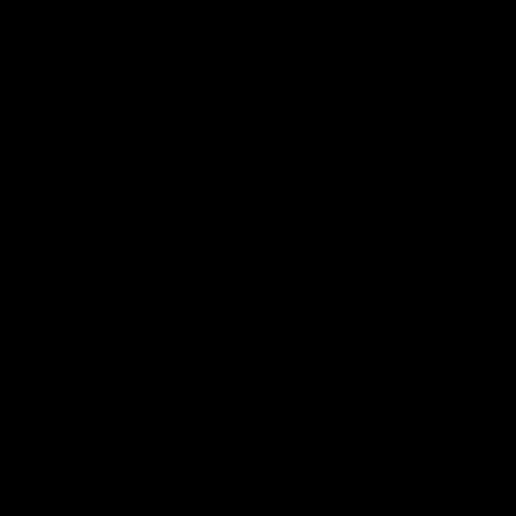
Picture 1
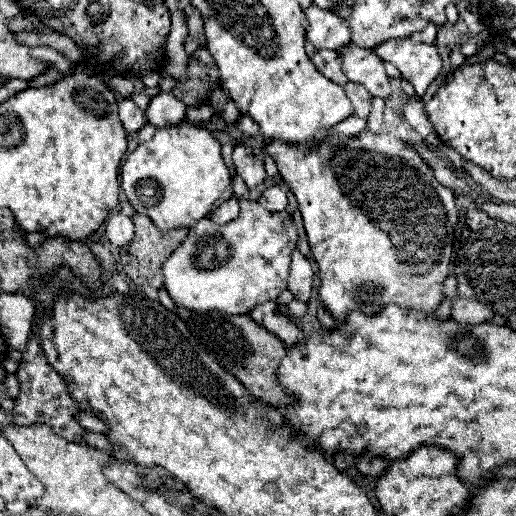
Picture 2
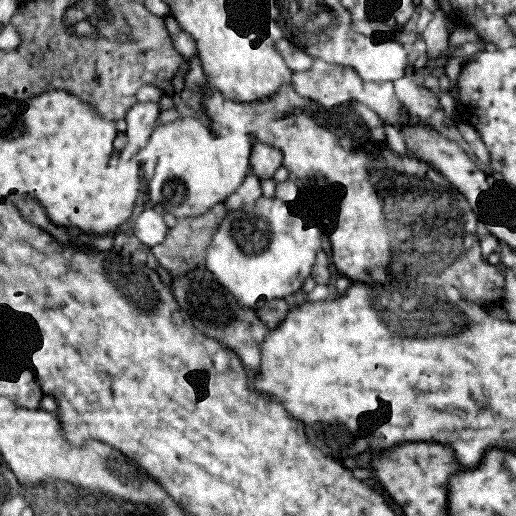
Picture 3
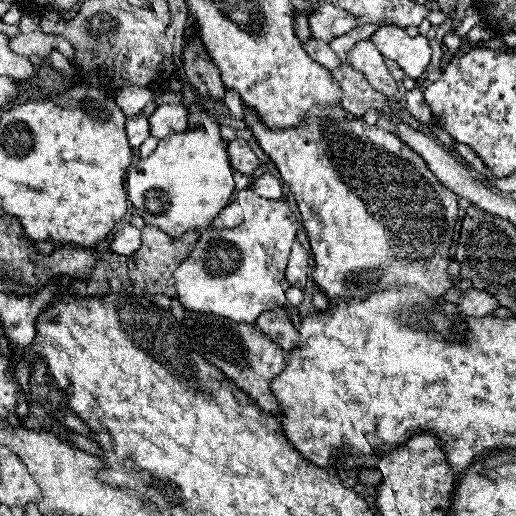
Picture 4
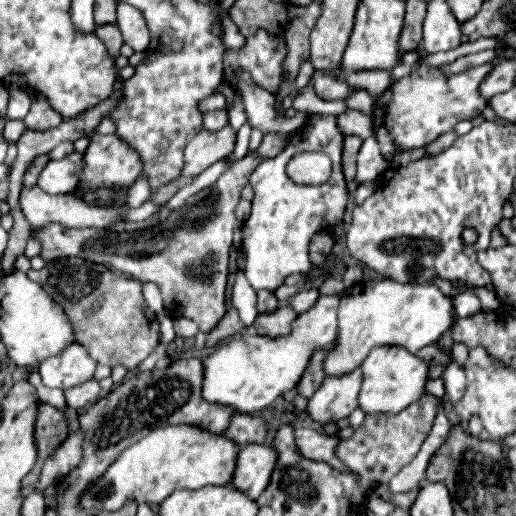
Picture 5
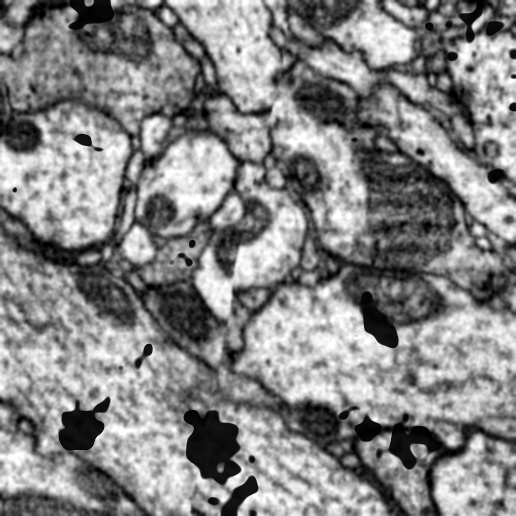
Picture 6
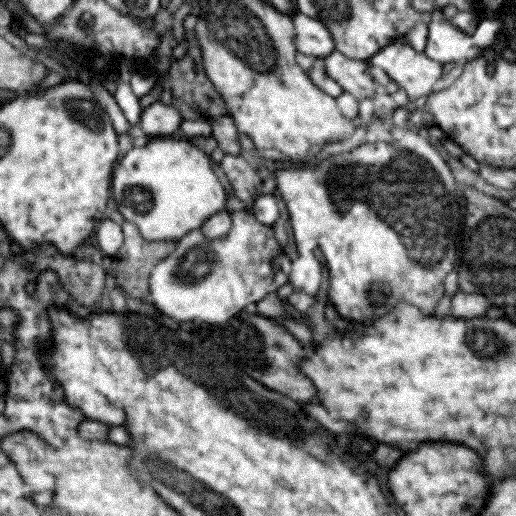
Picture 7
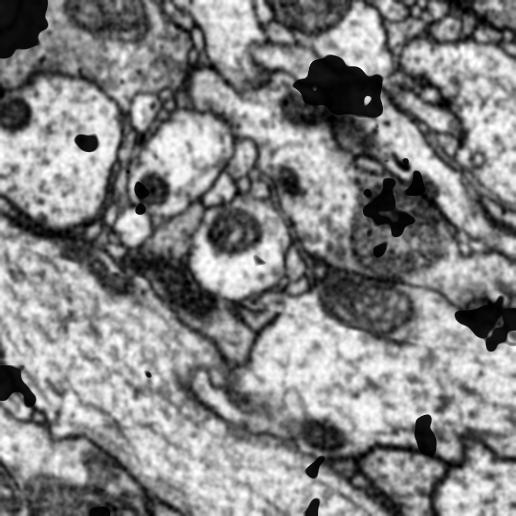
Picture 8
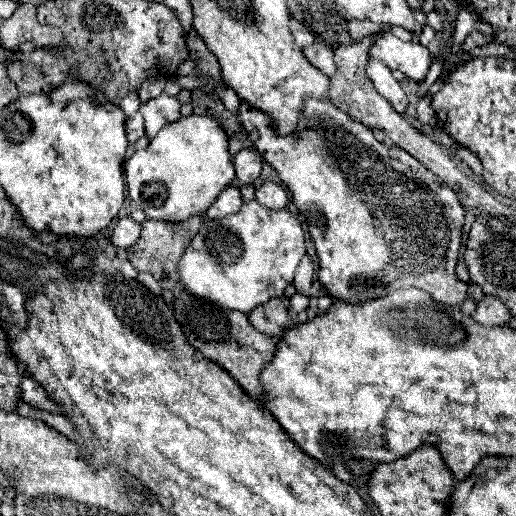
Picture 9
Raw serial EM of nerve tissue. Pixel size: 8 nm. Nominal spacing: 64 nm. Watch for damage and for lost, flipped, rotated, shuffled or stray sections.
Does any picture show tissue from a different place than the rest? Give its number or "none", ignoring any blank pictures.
5

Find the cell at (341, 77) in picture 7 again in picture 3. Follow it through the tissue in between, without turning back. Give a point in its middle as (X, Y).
(416, 98)

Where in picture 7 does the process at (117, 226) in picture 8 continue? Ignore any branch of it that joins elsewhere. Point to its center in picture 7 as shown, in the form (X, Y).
(110, 235)

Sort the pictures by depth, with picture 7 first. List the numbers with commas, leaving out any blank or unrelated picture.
7, 2, 4, 9, 3, 6, 8

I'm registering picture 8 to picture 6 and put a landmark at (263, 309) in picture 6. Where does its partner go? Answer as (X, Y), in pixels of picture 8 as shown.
(273, 329)

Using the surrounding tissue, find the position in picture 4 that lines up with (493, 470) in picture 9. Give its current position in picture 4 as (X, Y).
(489, 461)

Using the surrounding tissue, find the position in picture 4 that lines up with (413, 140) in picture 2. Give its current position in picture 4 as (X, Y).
(409, 131)

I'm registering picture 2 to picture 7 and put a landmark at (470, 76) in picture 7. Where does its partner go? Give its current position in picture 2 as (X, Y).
(462, 84)

